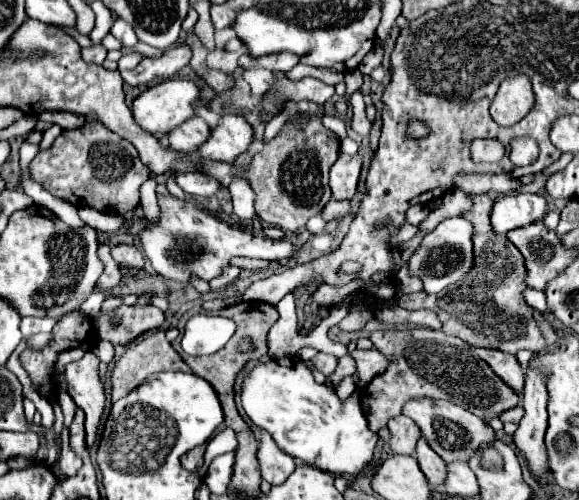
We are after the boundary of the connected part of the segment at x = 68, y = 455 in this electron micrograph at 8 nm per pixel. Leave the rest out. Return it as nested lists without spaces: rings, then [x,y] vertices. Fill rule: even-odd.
[[[63,427],[61,433],[62,449],[60,454],[60,462],[58,462],[58,468],[54,468],[54,472],[62,472],[66,476],[74,476],[78,472],[78,468],[82,468],[82,458],[74,454],[74,450],[70,448],[69,442],[69,430]]]

